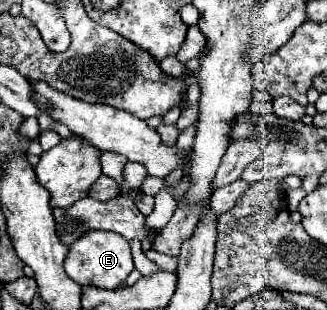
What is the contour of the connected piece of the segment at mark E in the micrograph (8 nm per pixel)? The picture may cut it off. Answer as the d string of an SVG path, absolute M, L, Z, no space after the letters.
M87 231L69 247L65 259L65 271L79 285L117 289L119 285L125 283L127 275L133 271L129 241L111 231Z

